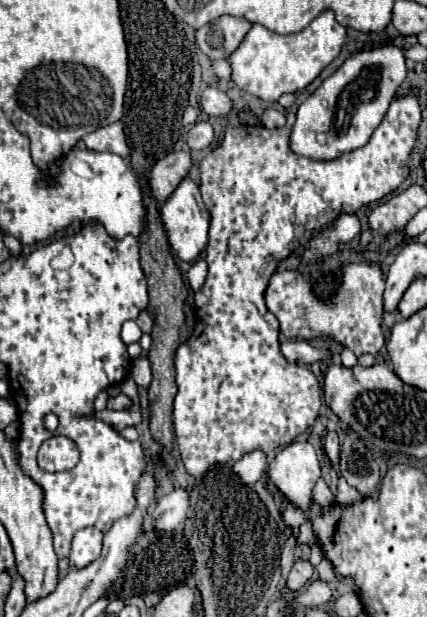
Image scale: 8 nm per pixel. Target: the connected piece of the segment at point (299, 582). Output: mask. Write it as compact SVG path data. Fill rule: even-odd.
M296 560L290 574L288 574L288 580L286 580L288 590L300 592L302 586L312 578L312 574L314 574L314 566L308 560Z

